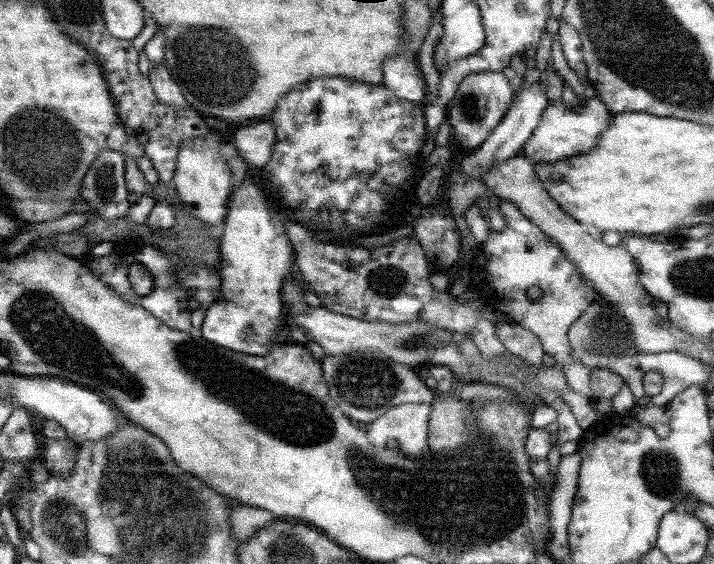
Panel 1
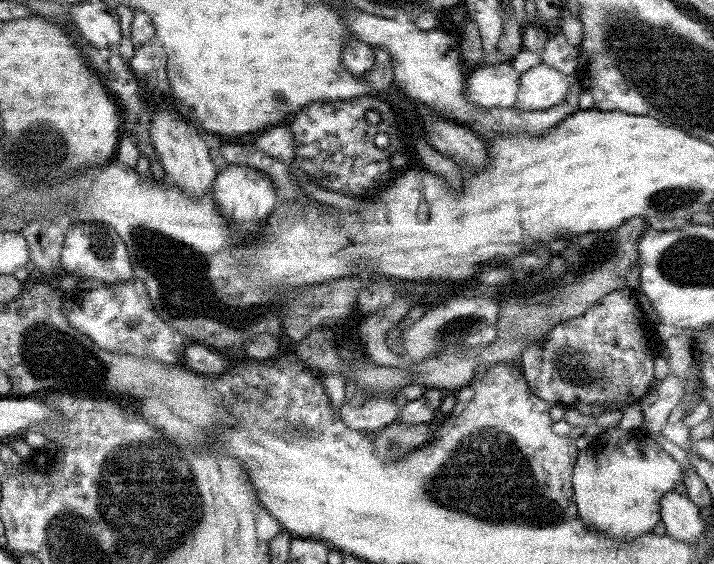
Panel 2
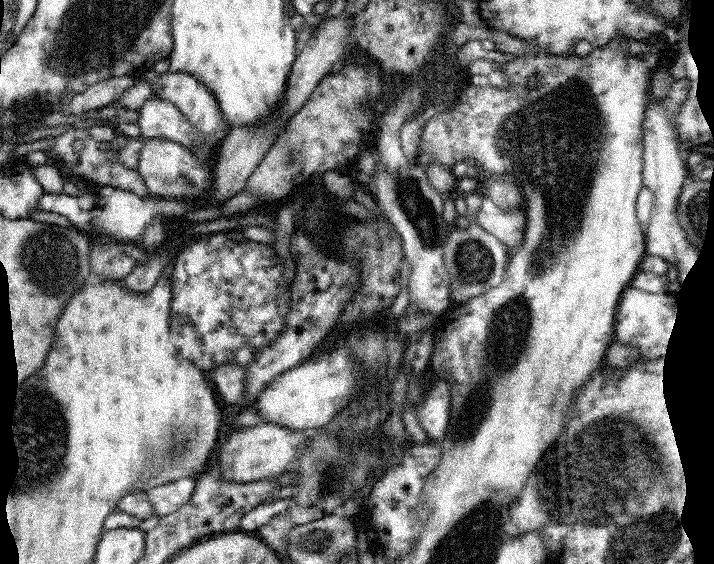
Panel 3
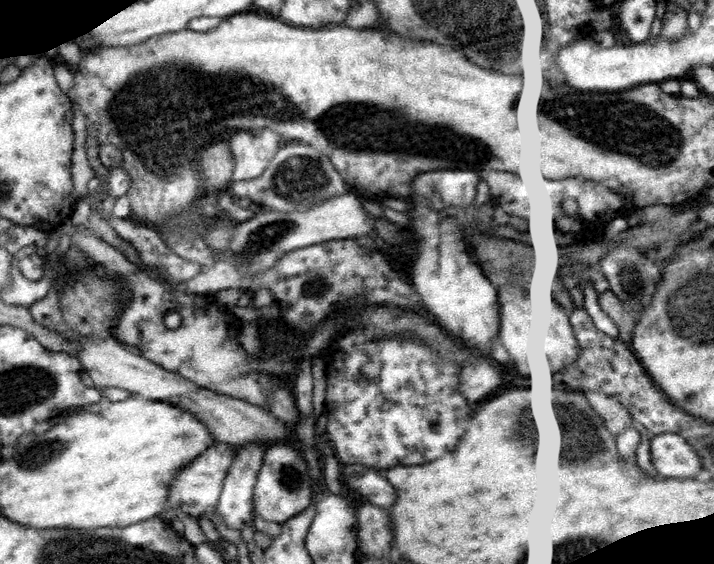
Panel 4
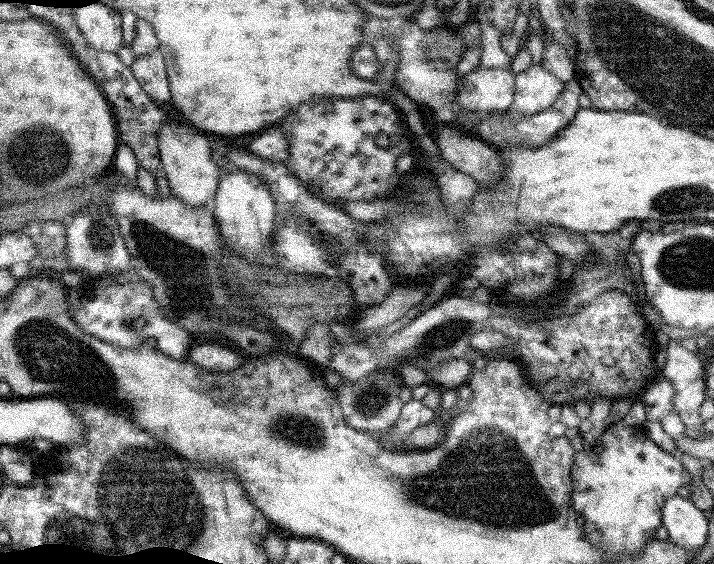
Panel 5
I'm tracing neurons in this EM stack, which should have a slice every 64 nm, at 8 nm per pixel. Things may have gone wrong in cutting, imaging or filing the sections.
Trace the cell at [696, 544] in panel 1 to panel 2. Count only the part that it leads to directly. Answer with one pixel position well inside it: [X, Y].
[682, 519]

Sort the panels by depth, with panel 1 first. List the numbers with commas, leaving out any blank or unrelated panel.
1, 4, 3, 5, 2

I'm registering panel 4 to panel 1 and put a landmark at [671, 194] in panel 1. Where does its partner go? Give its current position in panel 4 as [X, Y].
[70, 456]

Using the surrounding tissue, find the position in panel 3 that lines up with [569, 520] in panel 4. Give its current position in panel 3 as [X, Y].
[83, 429]

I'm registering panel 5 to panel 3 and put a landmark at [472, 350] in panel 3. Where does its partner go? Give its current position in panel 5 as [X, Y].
[283, 393]

